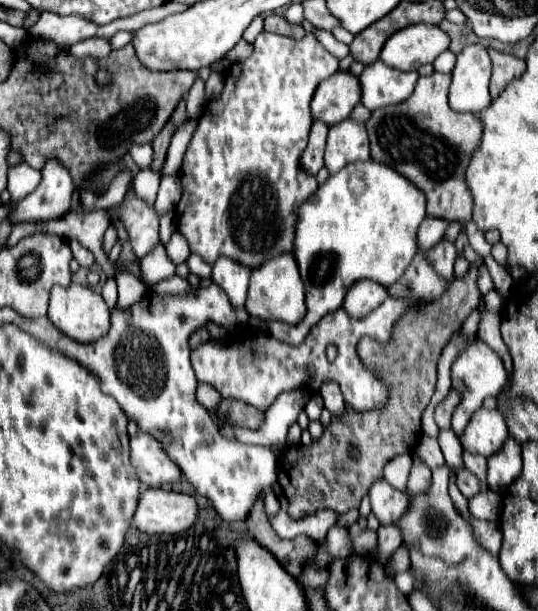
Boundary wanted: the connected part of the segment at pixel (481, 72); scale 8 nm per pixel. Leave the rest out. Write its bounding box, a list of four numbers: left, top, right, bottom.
[450,43,492,113]

